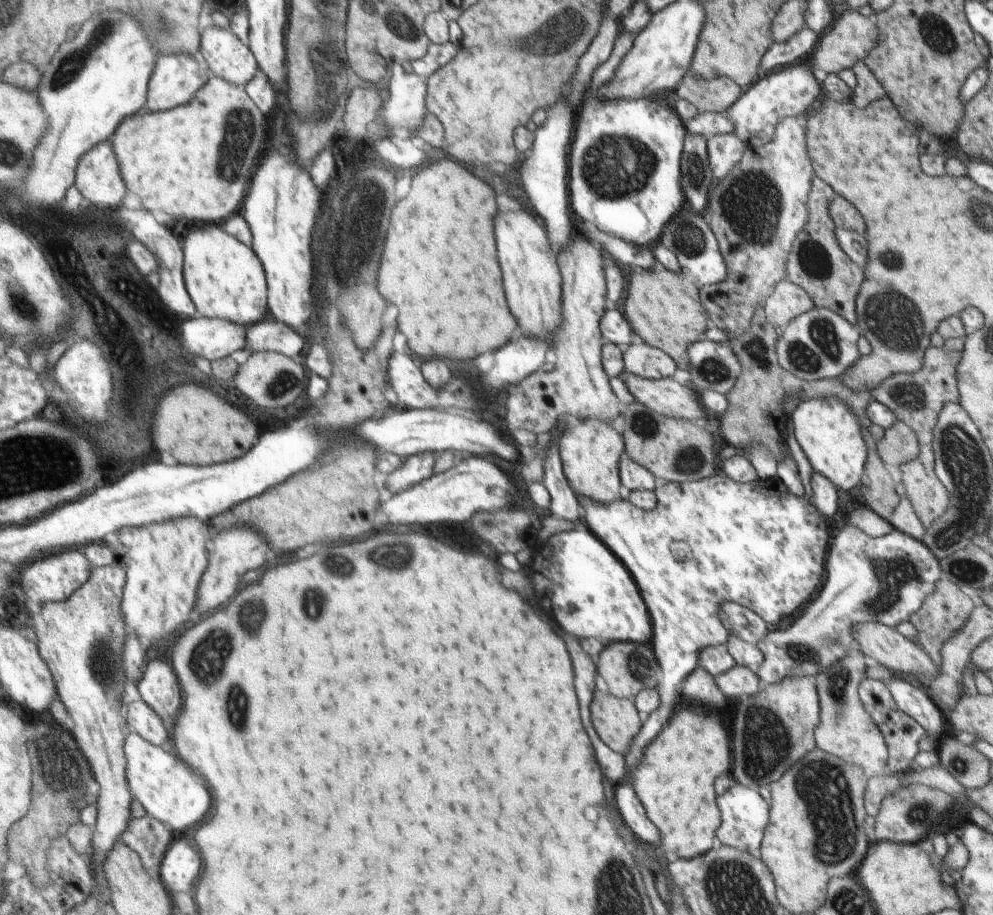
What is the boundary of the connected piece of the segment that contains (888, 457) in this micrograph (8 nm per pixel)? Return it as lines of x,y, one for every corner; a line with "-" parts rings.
904,422
886,428
875,446
880,460
887,466
908,463
918,455
916,434

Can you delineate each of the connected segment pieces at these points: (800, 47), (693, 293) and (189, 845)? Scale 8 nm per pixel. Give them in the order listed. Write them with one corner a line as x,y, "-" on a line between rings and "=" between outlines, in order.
804,26
788,39
781,41
781,44
773,44
773,52
769,52
769,56
763,58
760,72
757,74
758,78
767,76
773,71
773,67
775,67
775,70
779,70
797,62
797,60
803,60
805,54
813,50
813,46
818,41
818,36
=
661,267
653,271
642,270
641,274
633,273
629,277
629,295
624,302
625,316
628,316
629,322
636,330
639,339
646,341
647,344
661,349
668,353
675,361
676,368
686,372
690,368
690,358
688,357
688,348
693,343
701,342
708,326
708,312
700,303
699,287
684,274
669,272
668,269
=
191,840
173,842
161,863
160,876
173,894
193,894
203,874
200,850

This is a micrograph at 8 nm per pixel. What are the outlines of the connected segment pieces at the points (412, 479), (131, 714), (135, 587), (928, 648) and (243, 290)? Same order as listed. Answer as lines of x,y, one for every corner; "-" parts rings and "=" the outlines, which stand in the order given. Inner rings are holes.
437,453
409,457
404,464
386,476
386,496
395,496
433,477
=
145,699
133,700
127,708
128,724
131,731
139,733
153,744
165,744
171,729
164,718
=
183,517
147,526
127,525
109,534
107,543
115,554
113,561
126,572
123,608
129,632
135,631
145,639
146,643
150,644
150,653
153,644
159,640
169,640
169,642
177,640
177,632
181,632
185,624
189,624
190,627
200,618
196,612
196,602
210,561
207,558
207,540
205,534
201,534
197,517
=
941,578
935,585
931,595
926,595
925,600
922,601
922,606
913,613
909,621
916,630
916,638
913,642
920,646
920,649
924,650
924,653
929,655
929,658
933,661
933,664
938,670
938,676
940,675
941,668
941,654
939,649
942,644
965,624
968,616
971,614
975,601
962,591
958,586
955,586
952,582
=
218,223
190,227
191,232
184,238
184,279
187,290
196,304
201,317
218,318
240,325
254,325
268,318
270,306
267,296
267,277
260,256
255,249
235,238

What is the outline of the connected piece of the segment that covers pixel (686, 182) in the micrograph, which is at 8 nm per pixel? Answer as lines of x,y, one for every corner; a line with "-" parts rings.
685,131
682,184
689,206
700,215
703,215
703,208
707,204
705,196
708,188
714,182
708,167
706,140
703,135

